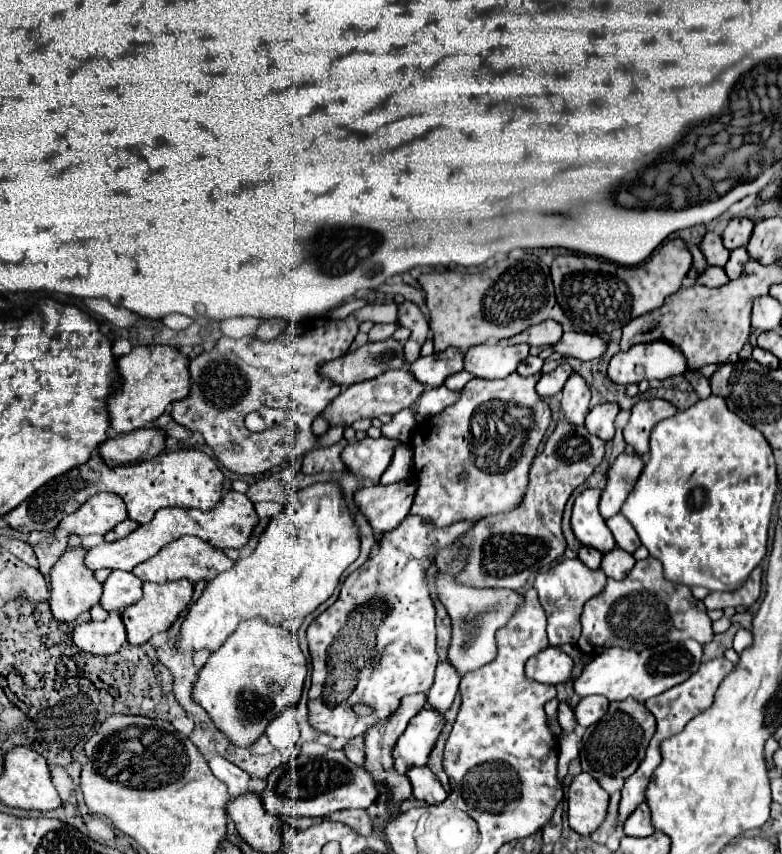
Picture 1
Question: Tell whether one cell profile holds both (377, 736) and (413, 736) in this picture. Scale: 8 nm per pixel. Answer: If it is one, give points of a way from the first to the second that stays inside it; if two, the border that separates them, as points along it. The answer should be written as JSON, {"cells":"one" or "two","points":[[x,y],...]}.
{"cells":"two","points":[[392,756],[397,740],[400,739],[401,734],[407,728],[407,724],[409,724],[409,720],[412,720],[413,717]]}

